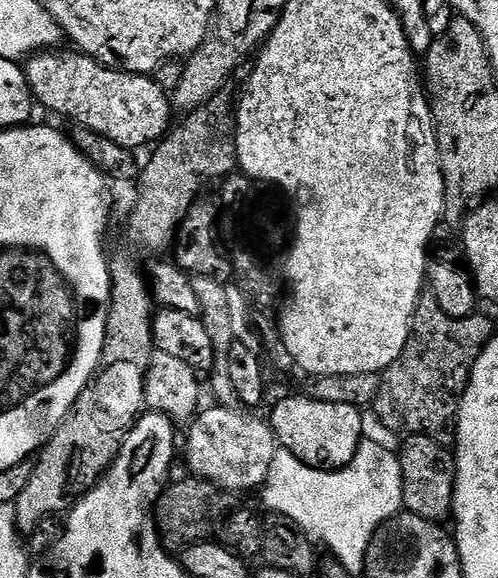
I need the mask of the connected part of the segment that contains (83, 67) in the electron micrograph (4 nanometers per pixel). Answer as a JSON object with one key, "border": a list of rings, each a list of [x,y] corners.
{"border":[[[56,49],[42,51],[23,64],[32,98],[39,106],[41,103],[46,110],[57,111],[80,123],[76,125],[83,130],[98,133],[129,149],[155,144],[168,134],[174,108],[169,92],[152,77],[105,67],[83,53],[60,53]]]}

